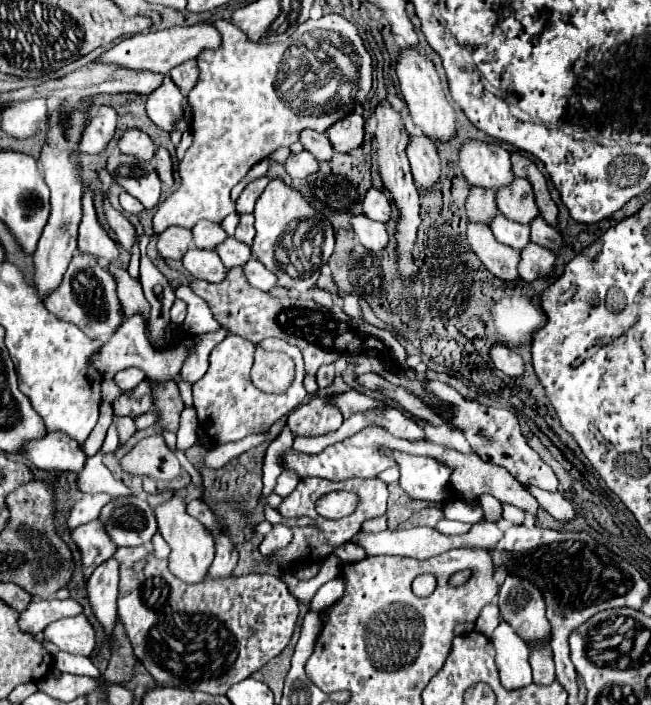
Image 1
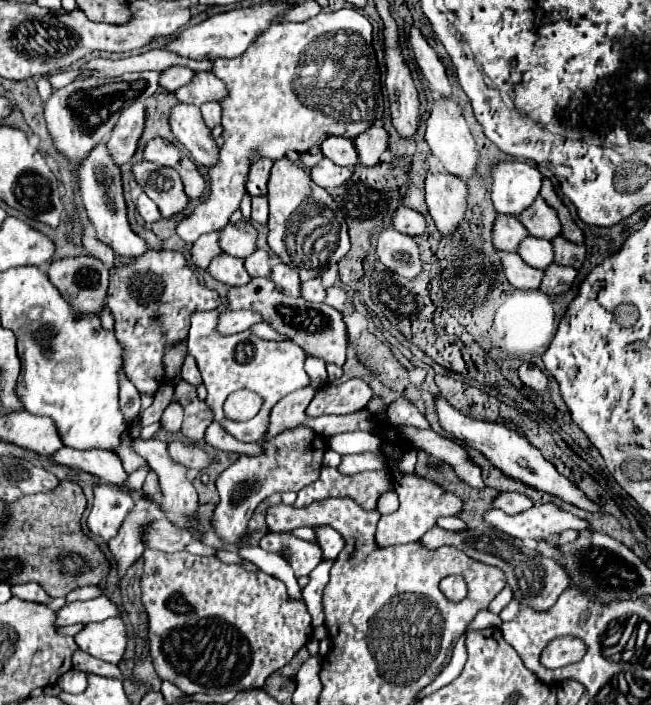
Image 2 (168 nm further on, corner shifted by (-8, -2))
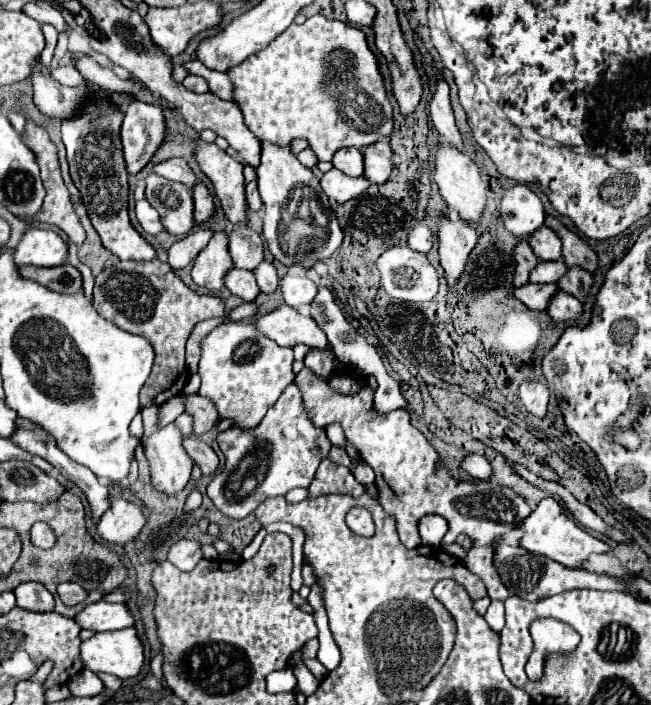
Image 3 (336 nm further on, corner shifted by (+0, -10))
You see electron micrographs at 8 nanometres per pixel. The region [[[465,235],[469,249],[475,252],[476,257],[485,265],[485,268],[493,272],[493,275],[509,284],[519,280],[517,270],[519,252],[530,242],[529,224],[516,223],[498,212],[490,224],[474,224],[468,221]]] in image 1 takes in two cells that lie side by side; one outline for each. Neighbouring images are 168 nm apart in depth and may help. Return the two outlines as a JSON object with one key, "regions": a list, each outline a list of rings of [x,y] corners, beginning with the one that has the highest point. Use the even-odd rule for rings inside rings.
{"regions":[[[[500,212],[490,221],[488,227],[497,241],[504,245],[513,246],[518,252],[530,242],[529,224],[516,223]]],[[[468,221],[465,235],[469,249],[475,252],[476,257],[493,275],[509,284],[519,280],[519,252],[513,246],[497,241],[488,224]]]]}

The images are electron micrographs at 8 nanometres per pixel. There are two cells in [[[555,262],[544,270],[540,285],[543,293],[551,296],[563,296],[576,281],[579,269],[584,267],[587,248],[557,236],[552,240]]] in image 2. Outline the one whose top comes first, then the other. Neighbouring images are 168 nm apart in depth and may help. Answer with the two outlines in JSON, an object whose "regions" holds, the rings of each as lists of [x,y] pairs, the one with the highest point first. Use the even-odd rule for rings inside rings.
{"regions":[[[[557,236],[552,240],[551,245],[554,250],[554,259],[557,265],[573,267],[579,270],[584,267],[584,261],[587,255],[587,248],[584,245],[577,245]]],[[[552,263],[544,270],[544,276],[540,285],[543,293],[551,296],[563,296],[576,281],[578,271],[573,267]]]]}

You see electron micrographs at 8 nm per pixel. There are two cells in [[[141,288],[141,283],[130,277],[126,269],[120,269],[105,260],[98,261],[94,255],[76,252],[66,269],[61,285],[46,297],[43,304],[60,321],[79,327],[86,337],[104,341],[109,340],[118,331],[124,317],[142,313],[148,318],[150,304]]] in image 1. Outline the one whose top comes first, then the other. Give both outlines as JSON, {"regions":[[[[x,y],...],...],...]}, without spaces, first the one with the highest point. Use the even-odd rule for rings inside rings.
{"regions":[[[[76,252],[73,254],[61,285],[43,303],[60,321],[73,323],[96,340],[109,340],[122,325],[124,314],[117,294],[117,280],[106,267],[102,267],[94,255]]],[[[100,260],[99,263],[102,264],[102,267],[106,267],[113,274],[115,280],[117,280],[117,294],[122,305],[124,317],[130,317],[135,313],[142,313],[147,319],[150,304],[145,299],[141,283],[130,277],[126,269],[120,269],[112,265],[111,262],[105,262],[105,260]]]]}

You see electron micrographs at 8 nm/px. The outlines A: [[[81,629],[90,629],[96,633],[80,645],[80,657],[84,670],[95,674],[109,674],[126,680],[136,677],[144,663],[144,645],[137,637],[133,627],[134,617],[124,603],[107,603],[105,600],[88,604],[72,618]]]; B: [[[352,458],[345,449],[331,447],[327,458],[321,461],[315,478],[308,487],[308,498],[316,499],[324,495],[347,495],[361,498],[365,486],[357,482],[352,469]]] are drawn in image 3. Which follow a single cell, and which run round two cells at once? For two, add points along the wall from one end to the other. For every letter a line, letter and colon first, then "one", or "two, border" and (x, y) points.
A: two, border (132, 626), (114, 629), (96, 632)
B: two, border (327, 458), (339, 465), (351, 469)

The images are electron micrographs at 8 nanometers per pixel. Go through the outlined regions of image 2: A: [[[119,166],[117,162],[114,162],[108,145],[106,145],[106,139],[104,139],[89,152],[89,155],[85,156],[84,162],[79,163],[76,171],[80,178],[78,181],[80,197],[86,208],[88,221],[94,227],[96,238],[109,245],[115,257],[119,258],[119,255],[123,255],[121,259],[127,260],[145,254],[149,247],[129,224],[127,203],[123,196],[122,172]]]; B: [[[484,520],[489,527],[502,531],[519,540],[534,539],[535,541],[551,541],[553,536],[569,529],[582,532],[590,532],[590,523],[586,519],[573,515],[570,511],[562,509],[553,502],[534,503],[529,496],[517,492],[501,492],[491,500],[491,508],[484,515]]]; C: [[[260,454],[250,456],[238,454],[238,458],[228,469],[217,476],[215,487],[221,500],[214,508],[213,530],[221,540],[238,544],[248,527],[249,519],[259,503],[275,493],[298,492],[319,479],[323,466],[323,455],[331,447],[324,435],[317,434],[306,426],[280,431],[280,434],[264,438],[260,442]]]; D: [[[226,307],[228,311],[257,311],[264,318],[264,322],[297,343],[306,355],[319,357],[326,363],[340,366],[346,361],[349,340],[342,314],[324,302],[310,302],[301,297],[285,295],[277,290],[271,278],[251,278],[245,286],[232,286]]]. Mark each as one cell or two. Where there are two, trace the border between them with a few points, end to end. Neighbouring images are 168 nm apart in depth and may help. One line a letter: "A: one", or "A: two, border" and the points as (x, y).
A: one
B: two, border (534, 503), (526, 510), (517, 514), (506, 514), (497, 508), (491, 508)
C: one
D: one

